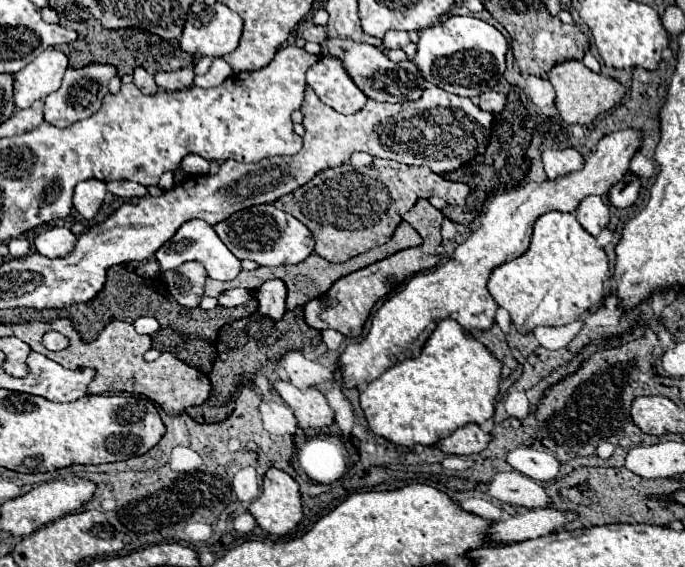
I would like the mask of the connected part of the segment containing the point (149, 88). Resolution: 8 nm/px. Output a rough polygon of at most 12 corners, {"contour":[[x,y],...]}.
{"contour":[[143,67],[135,69],[133,83],[145,95],[159,91],[153,79]]}

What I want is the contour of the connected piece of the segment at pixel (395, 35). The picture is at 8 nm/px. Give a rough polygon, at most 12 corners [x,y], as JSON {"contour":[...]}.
{"contour":[[387,31],[383,45],[401,49],[411,43],[407,31]]}

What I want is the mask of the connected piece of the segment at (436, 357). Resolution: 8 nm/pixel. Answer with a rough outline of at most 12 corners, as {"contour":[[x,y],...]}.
{"contour":[[445,319],[361,391],[371,431],[435,445],[493,417],[503,363]]}

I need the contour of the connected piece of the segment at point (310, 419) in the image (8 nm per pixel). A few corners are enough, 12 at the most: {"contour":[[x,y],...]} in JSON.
{"contour":[[275,381],[301,429],[333,423],[333,409],[315,389]]}

